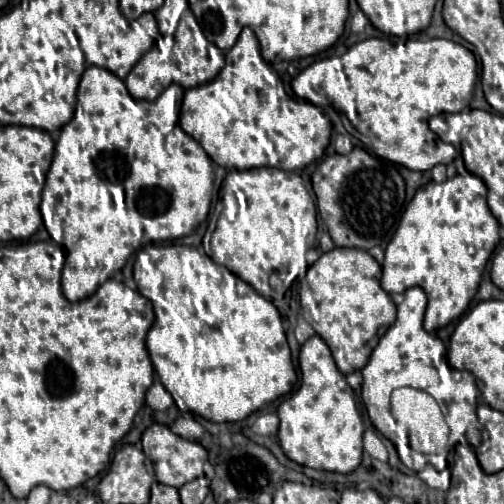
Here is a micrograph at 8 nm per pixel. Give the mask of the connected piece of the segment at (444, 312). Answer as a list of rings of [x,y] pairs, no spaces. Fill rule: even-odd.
[[[456,175],[446,179],[444,183],[430,181],[428,185],[420,187],[414,199],[408,203],[400,225],[386,247],[386,257],[382,263],[382,289],[389,294],[404,293],[408,287],[422,287],[428,295],[428,307],[424,317],[424,329],[434,333],[440,327],[446,327],[454,319],[458,319],[470,305],[472,297],[478,291],[478,283],[482,271],[500,241],[500,225],[498,219],[492,215],[486,203],[486,185],[476,175]]]

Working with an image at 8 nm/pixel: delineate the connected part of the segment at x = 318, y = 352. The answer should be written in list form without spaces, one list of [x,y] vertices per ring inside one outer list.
[[[318,335],[310,337],[302,345],[298,362],[302,371],[302,385],[278,407],[280,447],[288,459],[304,467],[350,473],[362,461],[364,433],[364,425],[354,401],[354,391],[346,383],[346,377],[338,371],[328,345]]]

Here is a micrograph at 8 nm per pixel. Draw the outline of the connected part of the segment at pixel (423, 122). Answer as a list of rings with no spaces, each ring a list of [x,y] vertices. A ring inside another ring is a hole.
[[[396,36],[381,39],[372,37],[352,45],[344,55],[312,63],[292,81],[292,89],[298,97],[310,101],[312,105],[328,105],[344,113],[357,131],[352,134],[374,155],[404,165],[412,171],[428,171],[438,163],[448,165],[456,157],[456,149],[452,145],[446,145],[430,130],[428,119],[440,113],[458,113],[470,105],[478,79],[477,69],[474,53],[448,39],[422,41]]]

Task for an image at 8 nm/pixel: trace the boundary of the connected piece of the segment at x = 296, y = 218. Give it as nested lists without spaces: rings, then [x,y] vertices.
[[[274,167],[232,170],[222,188],[213,210],[216,218],[210,220],[202,240],[206,255],[211,258],[212,238],[214,263],[230,269],[262,297],[282,299],[290,283],[306,273],[306,253],[316,239],[316,205],[302,177]]]

